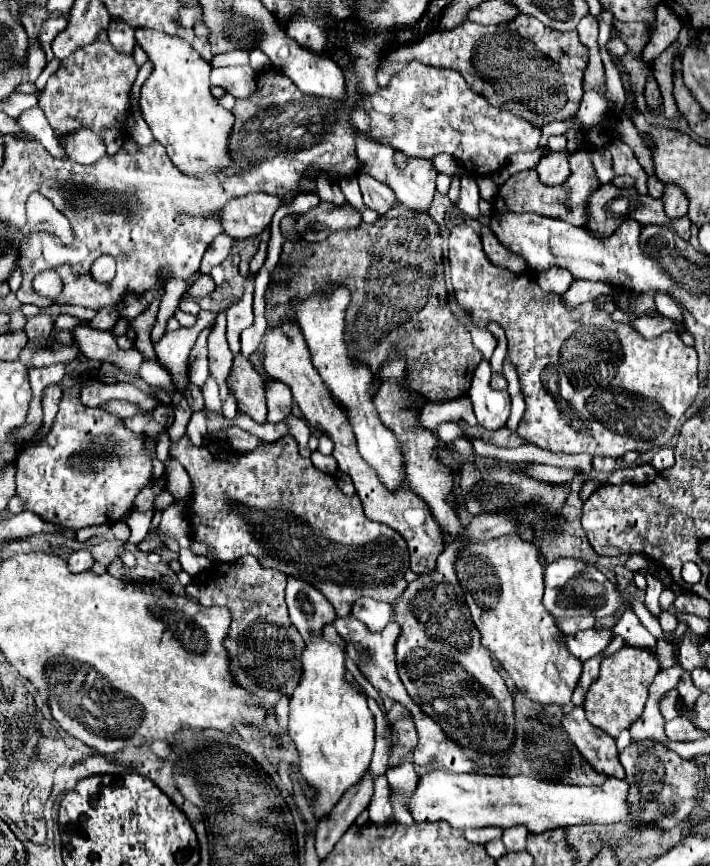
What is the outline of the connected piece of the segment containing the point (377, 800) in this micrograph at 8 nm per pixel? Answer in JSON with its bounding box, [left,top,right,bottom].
[368,774,394,824]

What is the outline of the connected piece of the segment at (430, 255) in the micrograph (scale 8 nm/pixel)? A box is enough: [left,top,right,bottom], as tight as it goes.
[265,203,483,401]

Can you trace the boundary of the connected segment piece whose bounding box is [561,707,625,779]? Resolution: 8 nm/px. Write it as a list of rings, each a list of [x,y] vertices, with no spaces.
[[[573,707],[569,713],[565,713],[561,725],[595,771],[625,779],[625,769],[617,757],[615,739],[609,737],[605,731],[593,727],[581,707]]]

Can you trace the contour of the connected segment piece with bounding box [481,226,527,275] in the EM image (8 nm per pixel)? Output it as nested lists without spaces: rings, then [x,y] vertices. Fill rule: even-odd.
[[[482,226],[481,232],[485,255],[487,255],[487,259],[489,259],[493,265],[503,267],[503,269],[507,269],[507,271],[511,271],[511,273],[515,273],[515,275],[525,275],[527,265],[523,263],[523,257],[517,257],[517,255],[509,253],[501,243],[497,243],[497,239],[495,239],[493,233],[491,233],[491,229]]]

